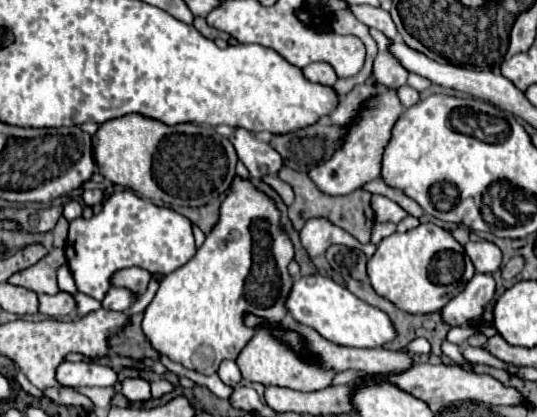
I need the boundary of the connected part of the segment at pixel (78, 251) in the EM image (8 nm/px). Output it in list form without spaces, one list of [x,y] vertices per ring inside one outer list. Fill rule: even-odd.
[[[132,190],[114,192],[104,200],[102,212],[94,214],[90,220],[72,220],[64,250],[78,292],[96,300],[108,294],[112,288],[110,278],[118,270],[138,266],[152,276],[166,276],[196,254],[192,222],[170,208],[160,208],[136,196]]]

